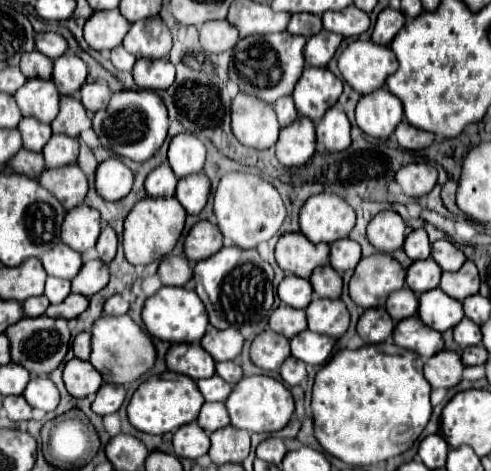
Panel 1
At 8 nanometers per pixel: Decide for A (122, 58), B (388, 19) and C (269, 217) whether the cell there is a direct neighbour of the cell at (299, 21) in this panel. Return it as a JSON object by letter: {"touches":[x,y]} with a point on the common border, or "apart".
{"A":"apart","B":"apart","C":"apart"}

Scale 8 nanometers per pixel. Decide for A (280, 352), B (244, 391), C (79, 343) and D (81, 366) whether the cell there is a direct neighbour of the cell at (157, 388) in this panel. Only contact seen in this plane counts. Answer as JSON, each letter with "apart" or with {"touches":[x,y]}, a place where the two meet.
{"A":"apart","B":"apart","C":"apart","D":"apart"}

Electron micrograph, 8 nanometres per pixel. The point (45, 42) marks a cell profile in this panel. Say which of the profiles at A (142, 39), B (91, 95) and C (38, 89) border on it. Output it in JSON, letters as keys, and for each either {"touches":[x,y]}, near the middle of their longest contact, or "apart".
{"A":"apart","B":"apart","C":"apart"}

